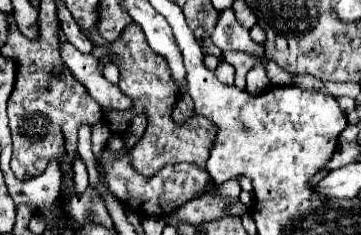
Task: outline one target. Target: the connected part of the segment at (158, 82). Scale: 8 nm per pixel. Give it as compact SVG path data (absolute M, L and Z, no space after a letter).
M137 24L127 26L123 30L123 34L111 44L111 50L115 54L119 54L119 58L121 58L121 66L119 66L119 70L121 70L121 80L119 80L121 92L125 96L129 96L131 100L139 100L137 112L133 112L133 114L127 112L127 116L117 114L117 126L127 126L131 122L131 118L139 112L147 112L147 122L149 122L143 138L135 144L133 152L131 152L133 168L139 170L139 174L143 174L143 176L153 176L165 164L193 162L193 164L205 166L205 158L209 158L207 156L209 146L213 144L213 124L207 118L201 118L197 114L191 116L181 126L171 120L171 108L181 94L177 94L177 90L173 90L169 66L159 54L155 54L149 48L141 26L137 26Z

